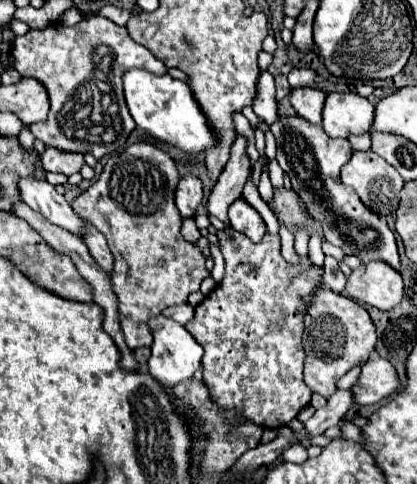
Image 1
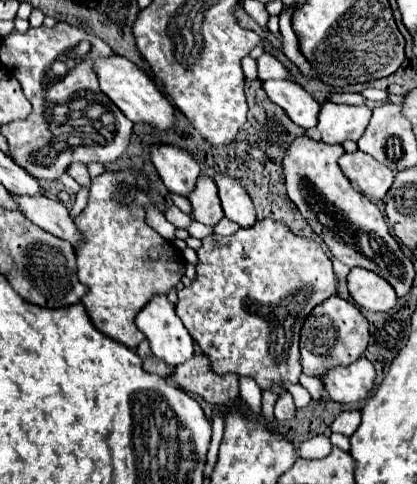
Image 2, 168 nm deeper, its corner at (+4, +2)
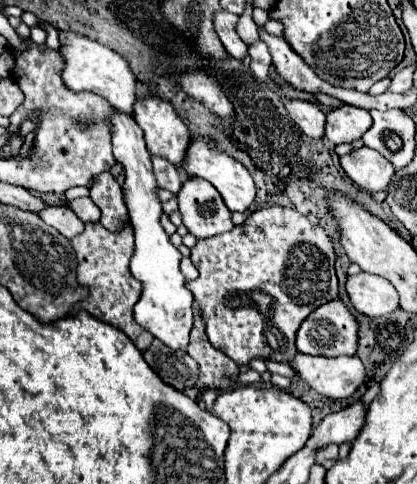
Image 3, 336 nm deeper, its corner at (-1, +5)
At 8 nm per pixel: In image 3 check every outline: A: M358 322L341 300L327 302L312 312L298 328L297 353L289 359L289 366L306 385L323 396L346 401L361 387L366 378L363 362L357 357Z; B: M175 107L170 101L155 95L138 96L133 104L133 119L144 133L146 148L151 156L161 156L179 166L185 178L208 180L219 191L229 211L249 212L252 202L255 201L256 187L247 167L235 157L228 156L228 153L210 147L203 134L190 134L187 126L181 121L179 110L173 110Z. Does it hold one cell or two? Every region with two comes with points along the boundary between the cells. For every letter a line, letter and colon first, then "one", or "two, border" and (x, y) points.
A: two, border (297, 351), (326, 356), (355, 355)
B: two, border (191, 134), (184, 159), (179, 166)

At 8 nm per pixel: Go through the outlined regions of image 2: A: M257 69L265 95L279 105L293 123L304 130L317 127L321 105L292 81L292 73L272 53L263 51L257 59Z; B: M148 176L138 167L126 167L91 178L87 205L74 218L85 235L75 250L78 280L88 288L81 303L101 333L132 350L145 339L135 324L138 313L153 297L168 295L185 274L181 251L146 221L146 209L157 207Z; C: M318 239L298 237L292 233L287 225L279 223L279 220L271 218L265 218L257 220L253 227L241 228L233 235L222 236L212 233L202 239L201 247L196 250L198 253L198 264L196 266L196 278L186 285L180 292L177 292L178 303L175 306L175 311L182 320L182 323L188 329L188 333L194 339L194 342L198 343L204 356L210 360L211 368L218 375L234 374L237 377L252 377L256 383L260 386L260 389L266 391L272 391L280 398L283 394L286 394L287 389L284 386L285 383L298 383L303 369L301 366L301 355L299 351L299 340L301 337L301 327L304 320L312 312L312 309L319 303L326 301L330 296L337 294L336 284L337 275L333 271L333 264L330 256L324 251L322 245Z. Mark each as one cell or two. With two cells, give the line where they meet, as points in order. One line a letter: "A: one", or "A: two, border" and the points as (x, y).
A: two, border (291, 80), (269, 79), (262, 81)
B: one
C: one

